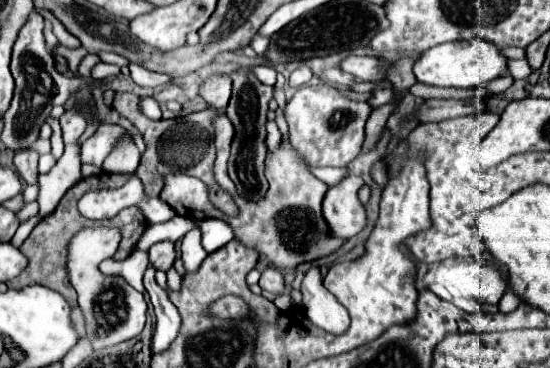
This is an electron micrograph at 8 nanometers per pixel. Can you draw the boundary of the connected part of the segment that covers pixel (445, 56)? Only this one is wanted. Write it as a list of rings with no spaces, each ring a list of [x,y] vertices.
[[[473,39],[473,41],[453,41],[453,43],[441,43],[431,49],[427,49],[413,65],[413,73],[419,83],[435,85],[435,87],[477,87],[483,83],[489,83],[495,77],[501,77],[507,73],[505,57],[495,45],[489,45],[487,41]]]

